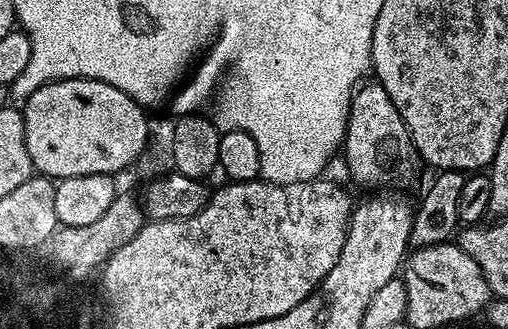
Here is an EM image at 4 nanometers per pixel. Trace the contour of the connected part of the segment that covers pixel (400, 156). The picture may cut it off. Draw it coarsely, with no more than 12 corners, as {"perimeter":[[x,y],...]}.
{"perimeter":[[381,84],[354,92],[344,154],[365,190],[416,178],[419,157]]}

